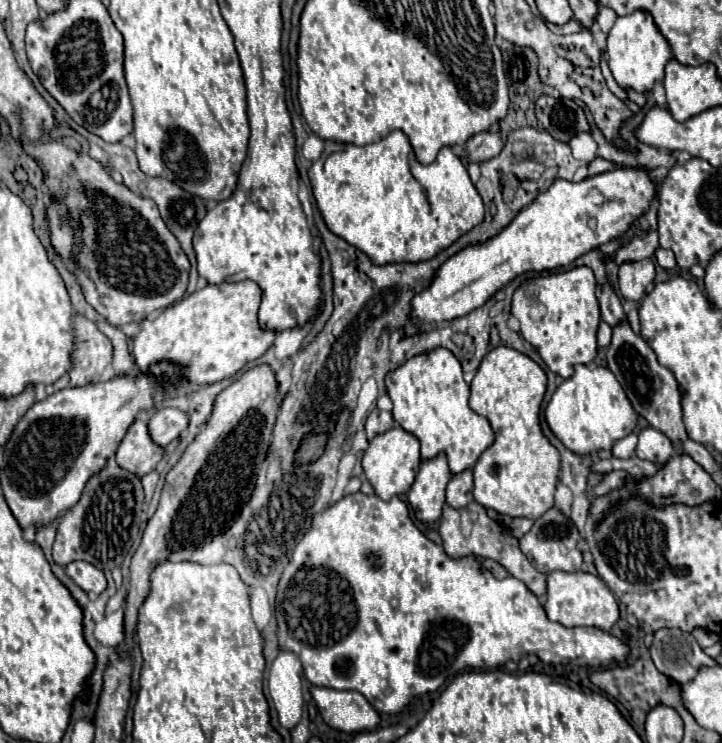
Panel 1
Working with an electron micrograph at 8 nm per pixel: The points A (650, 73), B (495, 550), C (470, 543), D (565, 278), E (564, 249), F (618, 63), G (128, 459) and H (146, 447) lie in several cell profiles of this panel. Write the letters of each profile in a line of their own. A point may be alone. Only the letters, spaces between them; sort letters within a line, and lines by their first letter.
A F
B C
D
E
G H

